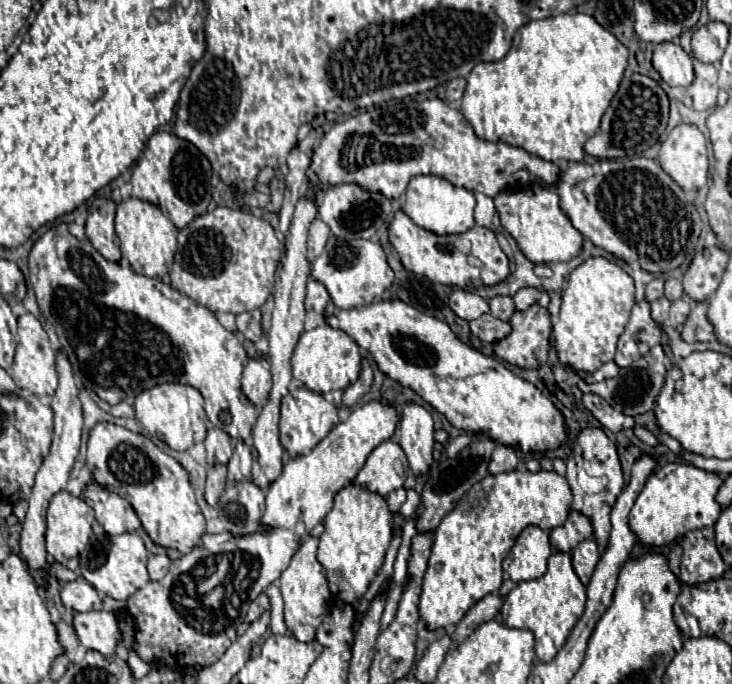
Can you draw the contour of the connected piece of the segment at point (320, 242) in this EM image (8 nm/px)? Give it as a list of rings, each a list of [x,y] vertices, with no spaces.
[[[317,217],[309,227],[309,239],[307,239],[307,259],[309,261],[315,261],[315,257],[319,257],[329,235],[331,235],[331,229]]]

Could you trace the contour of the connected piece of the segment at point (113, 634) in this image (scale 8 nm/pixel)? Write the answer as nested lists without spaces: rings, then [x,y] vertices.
[[[87,611],[73,615],[73,629],[77,639],[93,651],[105,657],[113,655],[117,649],[119,627],[115,625],[115,615],[109,611]]]

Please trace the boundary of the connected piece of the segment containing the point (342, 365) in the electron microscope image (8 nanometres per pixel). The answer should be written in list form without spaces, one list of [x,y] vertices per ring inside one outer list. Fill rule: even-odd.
[[[321,325],[301,333],[299,343],[295,345],[291,357],[291,367],[293,367],[293,377],[303,381],[315,393],[327,395],[331,389],[347,389],[347,385],[357,381],[361,371],[359,345],[345,331]]]

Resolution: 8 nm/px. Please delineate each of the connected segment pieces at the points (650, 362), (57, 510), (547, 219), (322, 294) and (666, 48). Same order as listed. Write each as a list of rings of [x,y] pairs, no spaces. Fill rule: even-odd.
[[[657,345],[655,349],[651,349],[647,355],[639,357],[639,361],[631,363],[629,367],[621,369],[617,377],[613,379],[605,379],[601,383],[595,383],[595,385],[587,385],[583,379],[579,381],[579,389],[583,393],[595,393],[599,395],[601,399],[605,399],[613,409],[625,413],[625,415],[641,415],[641,413],[647,413],[653,405],[655,405],[655,399],[659,395],[659,389],[663,387],[663,381],[665,381],[665,365],[663,365],[663,349],[661,345]]]
[[[59,491],[57,495],[53,495],[53,499],[49,501],[49,509],[47,509],[47,553],[55,557],[57,563],[67,565],[69,559],[77,557],[79,551],[87,545],[89,537],[91,537],[91,525],[95,521],[95,513],[93,509],[79,497],[73,497],[67,491]]]
[[[539,185],[525,189],[507,189],[495,197],[495,207],[501,217],[501,225],[513,235],[519,249],[533,263],[557,263],[569,261],[583,249],[585,237],[571,225],[569,217],[559,207],[559,195]]]
[[[309,279],[307,283],[307,299],[305,299],[305,309],[307,311],[315,311],[315,313],[323,313],[327,303],[329,303],[329,293],[325,289],[325,285],[321,285],[319,281]]]
[[[659,43],[653,49],[653,67],[667,85],[687,87],[695,79],[691,57],[675,43]]]

